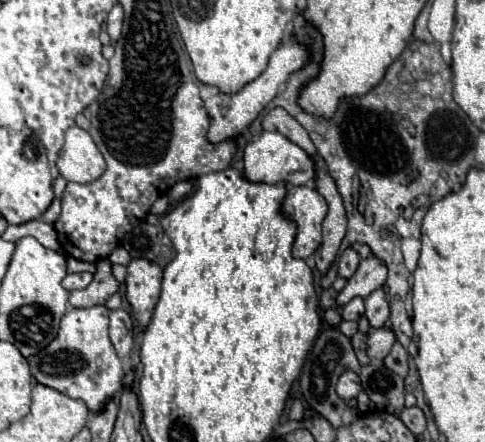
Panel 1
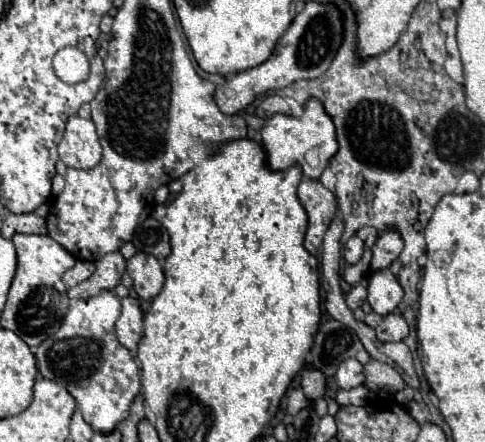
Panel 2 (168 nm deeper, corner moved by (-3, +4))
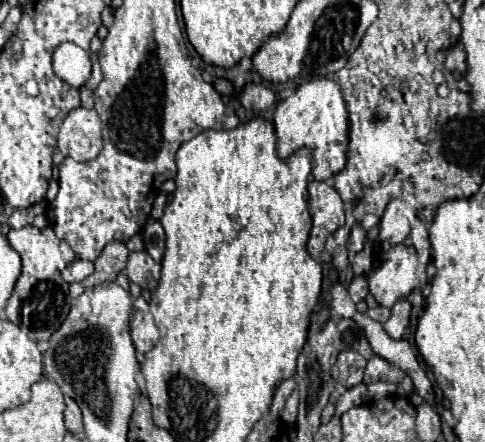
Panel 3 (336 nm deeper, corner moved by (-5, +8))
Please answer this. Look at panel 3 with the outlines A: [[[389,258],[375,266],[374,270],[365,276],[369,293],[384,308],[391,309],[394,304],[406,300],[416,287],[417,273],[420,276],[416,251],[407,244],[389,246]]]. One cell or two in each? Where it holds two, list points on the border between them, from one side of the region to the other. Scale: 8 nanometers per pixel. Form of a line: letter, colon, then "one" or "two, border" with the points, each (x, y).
A: one

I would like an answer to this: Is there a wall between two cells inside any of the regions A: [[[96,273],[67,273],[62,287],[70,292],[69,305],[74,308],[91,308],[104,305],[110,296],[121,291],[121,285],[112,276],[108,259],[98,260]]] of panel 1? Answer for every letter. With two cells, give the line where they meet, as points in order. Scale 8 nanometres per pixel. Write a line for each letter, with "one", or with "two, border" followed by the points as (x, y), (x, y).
A: two, border (93, 275), (85, 287), (70, 292)

